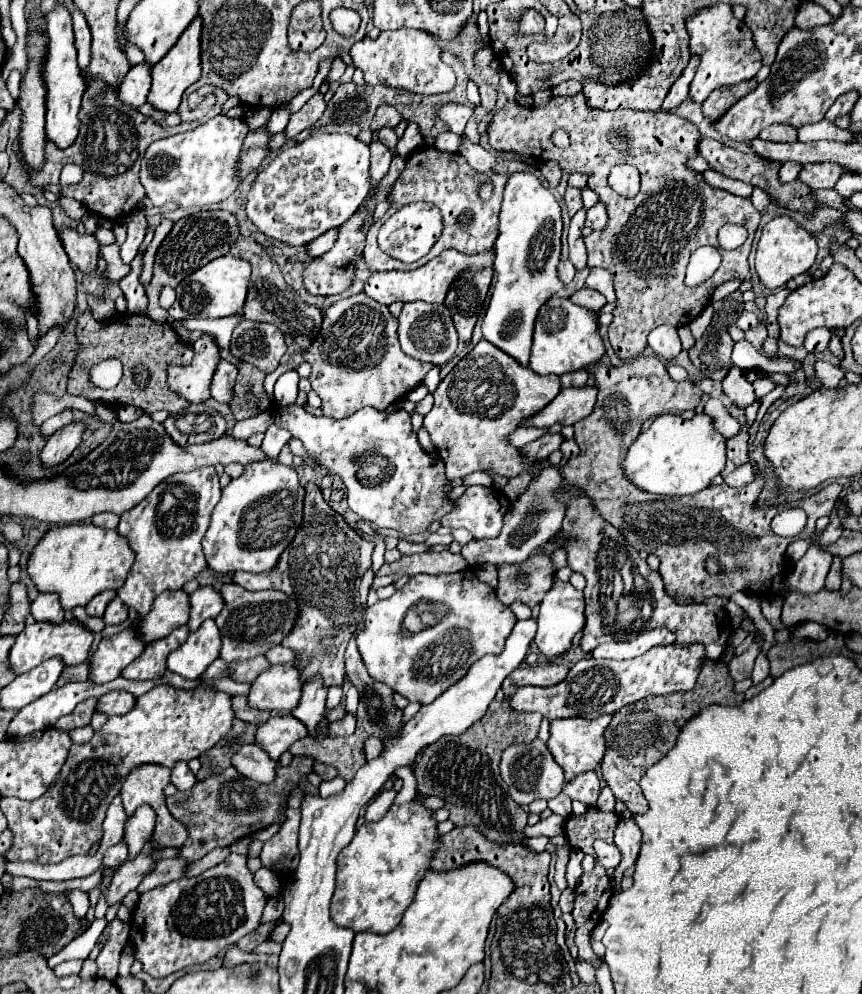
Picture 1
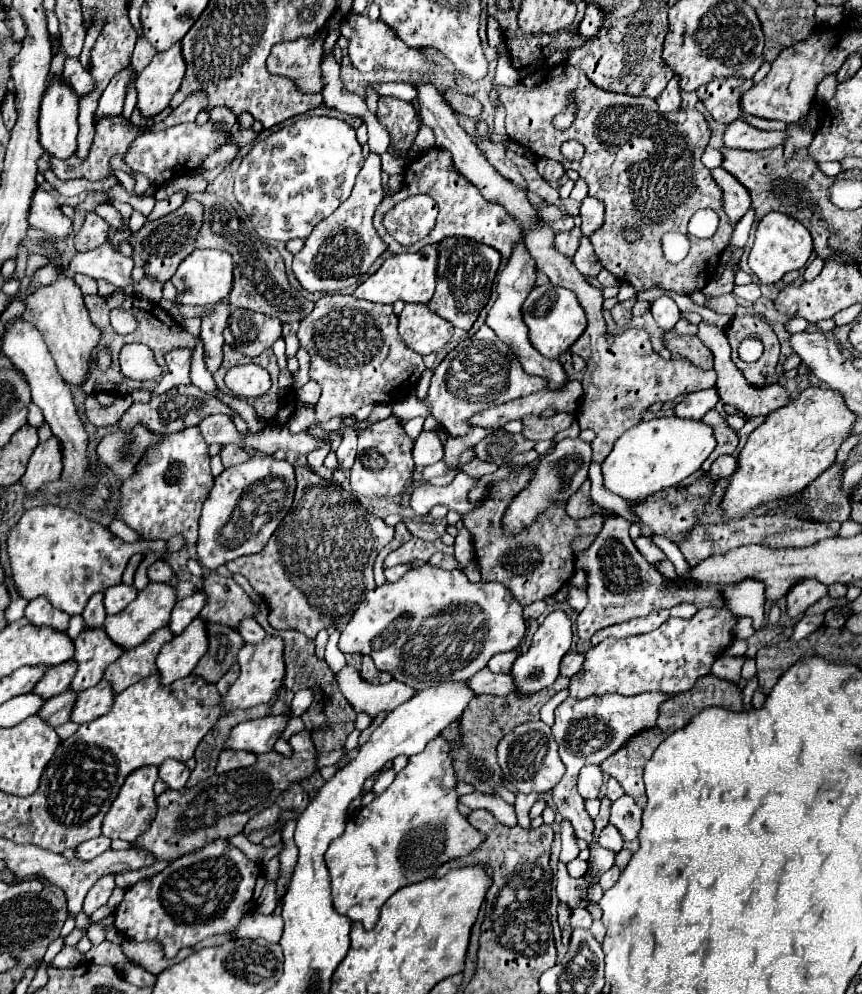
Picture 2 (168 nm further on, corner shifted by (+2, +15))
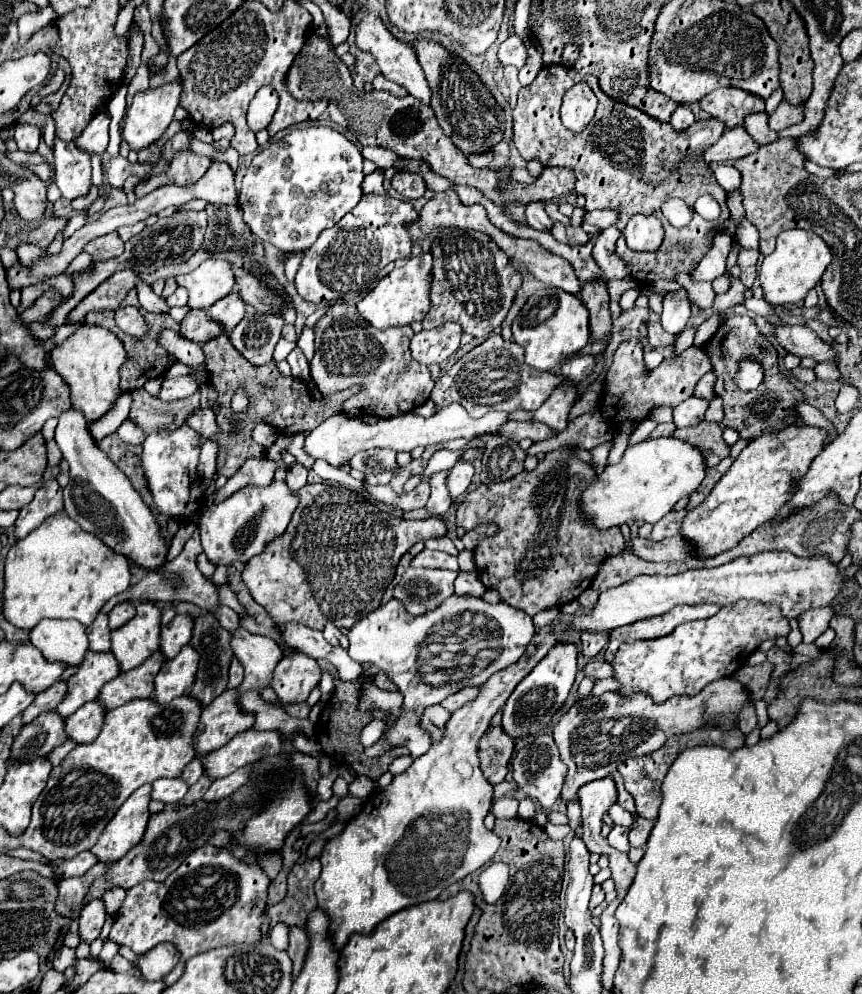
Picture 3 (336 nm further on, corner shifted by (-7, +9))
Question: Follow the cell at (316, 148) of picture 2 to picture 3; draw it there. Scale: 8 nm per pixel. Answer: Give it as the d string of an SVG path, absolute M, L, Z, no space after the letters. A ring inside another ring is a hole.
M304 127L294 129L282 139L270 143L252 159L242 179L242 193L238 195L238 203L244 211L246 225L258 239L268 241L286 253L306 251L324 229L336 225L358 205L362 199L362 179L362 155L354 143L330 127Z

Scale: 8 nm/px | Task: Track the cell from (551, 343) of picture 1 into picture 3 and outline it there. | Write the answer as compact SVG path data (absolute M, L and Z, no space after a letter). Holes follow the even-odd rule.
M540 289L528 297L522 311L512 321L512 337L518 345L524 347L526 363L538 371L556 369L566 357L578 353L588 341L588 313L580 303L580 297L556 291L556 289Z

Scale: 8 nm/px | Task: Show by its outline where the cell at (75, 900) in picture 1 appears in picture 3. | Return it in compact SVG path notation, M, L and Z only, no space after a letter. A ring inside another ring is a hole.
M60 947L54 955L54 969L64 973L68 967L72 967L76 963L76 951L74 949L68 949L68 947Z

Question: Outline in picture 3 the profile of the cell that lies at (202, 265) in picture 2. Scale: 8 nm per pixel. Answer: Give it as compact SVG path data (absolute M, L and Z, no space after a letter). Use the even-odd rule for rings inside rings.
M208 259L192 273L178 275L176 283L188 291L188 307L208 309L212 303L216 303L216 299L222 299L234 289L236 279L228 261Z

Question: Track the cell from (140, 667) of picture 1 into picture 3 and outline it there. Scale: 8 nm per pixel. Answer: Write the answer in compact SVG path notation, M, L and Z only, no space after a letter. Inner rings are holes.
M156 651L140 667L120 673L116 679L108 681L98 695L100 705L106 711L112 711L132 699L148 699L154 691L154 677L160 671L162 663L164 663L164 655Z

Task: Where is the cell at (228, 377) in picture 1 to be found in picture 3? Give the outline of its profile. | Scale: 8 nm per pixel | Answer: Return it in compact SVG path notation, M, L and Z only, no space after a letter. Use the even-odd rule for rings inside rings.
M232 291L224 299L216 301L206 313L212 319L220 321L224 325L224 331L228 333L228 331L232 331L232 327L236 327L240 323L240 319L244 317L244 311L246 311L246 303L242 301L242 297L236 291Z

